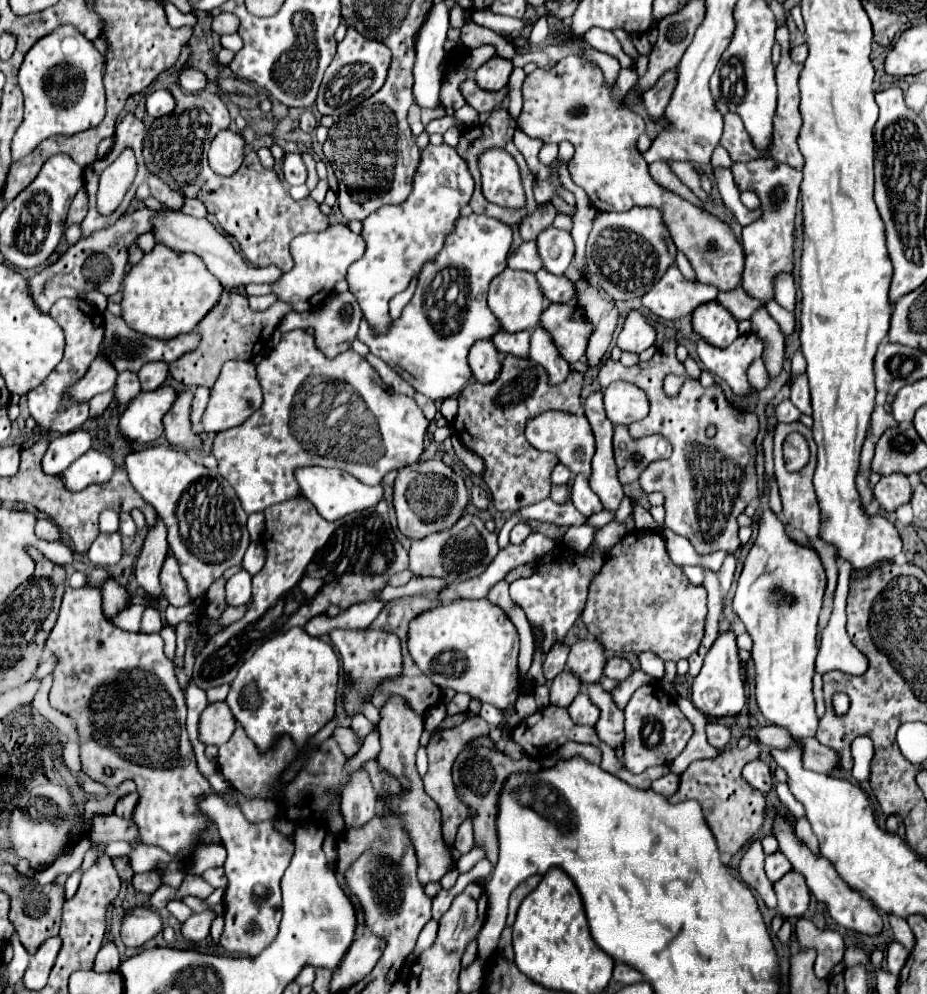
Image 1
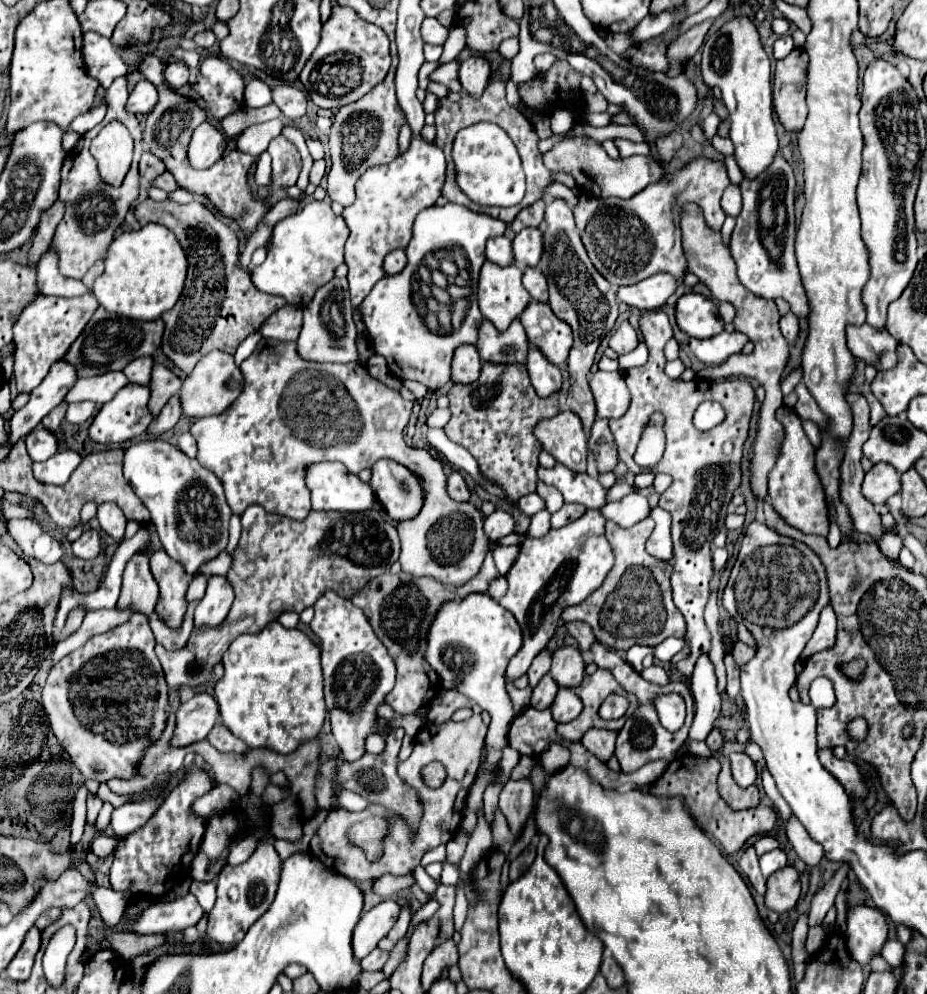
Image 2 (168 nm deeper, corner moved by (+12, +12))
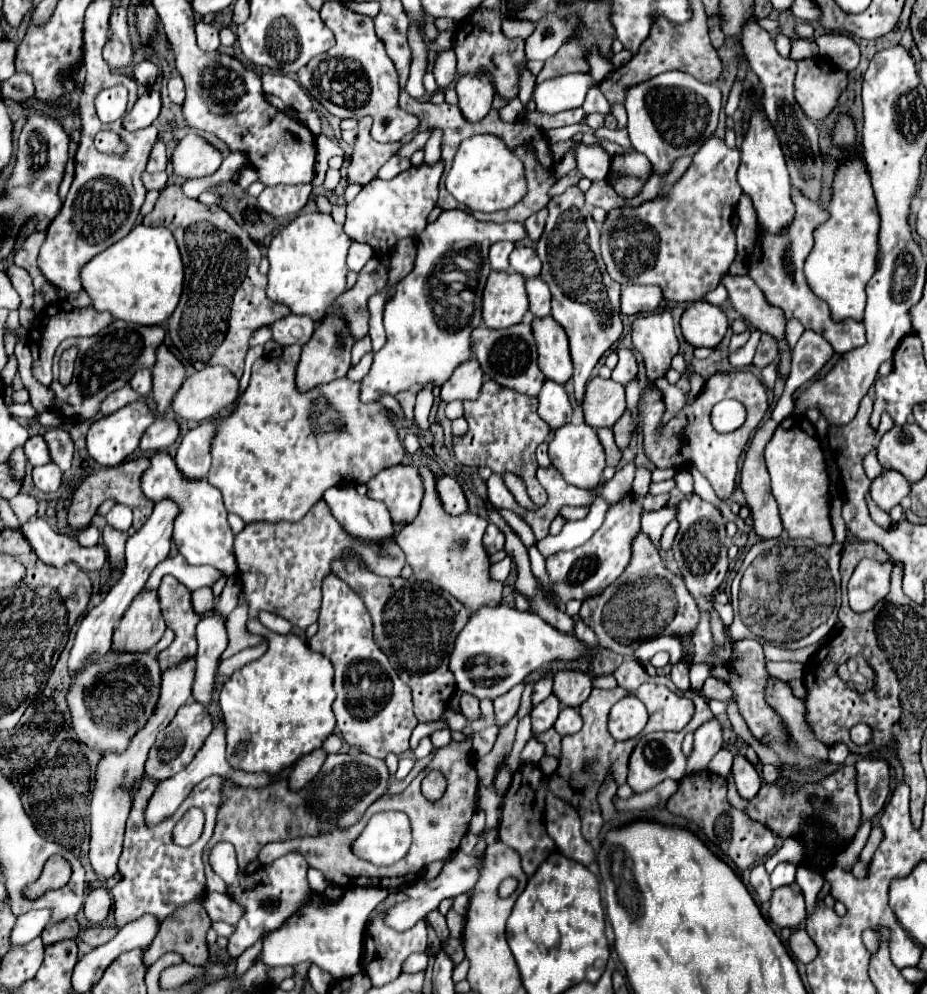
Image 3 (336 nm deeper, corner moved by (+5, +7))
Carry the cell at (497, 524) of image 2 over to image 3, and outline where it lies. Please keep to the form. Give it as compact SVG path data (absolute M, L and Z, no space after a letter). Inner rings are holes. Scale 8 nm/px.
M492 523L488 525L486 535L484 535L484 549L486 549L488 555L504 549L504 535L502 535L502 531L500 531L498 527L494 527Z

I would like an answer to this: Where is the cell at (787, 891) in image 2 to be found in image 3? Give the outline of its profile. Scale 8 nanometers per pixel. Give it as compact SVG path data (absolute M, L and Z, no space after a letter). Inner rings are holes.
M796 883L788 887L780 887L772 893L768 917L772 923L776 923L780 929L790 927L796 929L806 919L806 907L804 907L804 895Z

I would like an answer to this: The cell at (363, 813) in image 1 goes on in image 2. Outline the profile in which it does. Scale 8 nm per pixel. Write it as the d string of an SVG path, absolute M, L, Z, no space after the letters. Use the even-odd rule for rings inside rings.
M327 590L315 602L311 630L321 640L321 660L325 678L325 702L331 714L333 736L341 748L345 762L355 762L365 754L365 738L375 732L375 708L383 704L387 692L395 684L395 662L379 642L367 616L347 598Z

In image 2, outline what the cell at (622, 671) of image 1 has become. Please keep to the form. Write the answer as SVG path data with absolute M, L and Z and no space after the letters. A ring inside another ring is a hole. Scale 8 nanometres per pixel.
M569 622L567 630L571 636L575 636L575 640L579 642L579 650L581 652L589 652L591 646L597 642L597 638L593 636L591 628L585 622Z

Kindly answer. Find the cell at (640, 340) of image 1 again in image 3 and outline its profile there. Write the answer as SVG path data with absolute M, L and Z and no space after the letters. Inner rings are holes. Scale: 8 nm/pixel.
M618 349L618 357L620 357L620 361L618 361L616 369L612 371L612 379L622 385L628 385L638 373L634 351L632 349Z

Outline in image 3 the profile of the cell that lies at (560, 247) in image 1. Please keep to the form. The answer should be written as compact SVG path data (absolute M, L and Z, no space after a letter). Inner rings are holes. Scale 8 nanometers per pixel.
M516 247L510 255L510 269L514 273L520 273L522 277L530 279L530 277L538 277L540 275L540 269L542 269L542 263L540 259L534 255L534 249L530 247Z

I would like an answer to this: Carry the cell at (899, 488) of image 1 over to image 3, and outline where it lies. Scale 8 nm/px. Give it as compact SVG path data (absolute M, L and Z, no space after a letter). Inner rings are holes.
M884 469L870 485L870 495L874 503L884 511L890 511L908 493L910 493L910 483L904 479L902 473L892 469Z

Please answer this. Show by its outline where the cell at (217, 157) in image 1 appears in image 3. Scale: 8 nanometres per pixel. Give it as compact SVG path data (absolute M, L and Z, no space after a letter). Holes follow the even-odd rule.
M188 133L178 141L170 161L174 175L182 179L194 179L212 175L220 167L222 155L196 133Z

